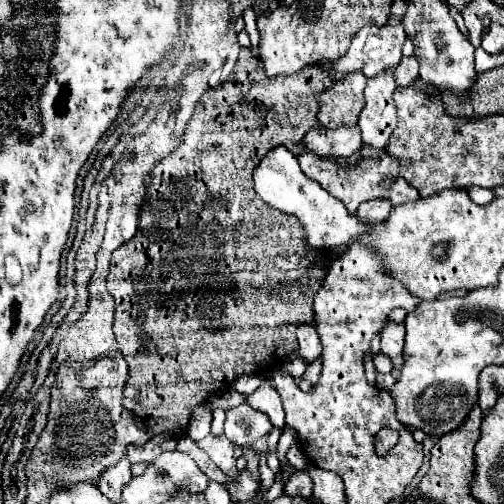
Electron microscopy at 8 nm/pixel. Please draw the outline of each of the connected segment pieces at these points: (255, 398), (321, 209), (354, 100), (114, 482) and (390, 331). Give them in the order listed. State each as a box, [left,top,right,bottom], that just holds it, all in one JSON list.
[[246,378,284,430],[254,146,374,248],[318,76,366,130],[98,456,132,502],[382,324,406,378]]

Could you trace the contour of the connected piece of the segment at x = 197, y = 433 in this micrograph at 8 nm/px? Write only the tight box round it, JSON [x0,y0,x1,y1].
[187,402,213,440]

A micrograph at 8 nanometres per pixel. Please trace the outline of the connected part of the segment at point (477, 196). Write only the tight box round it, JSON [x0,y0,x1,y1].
[466,186,494,204]

